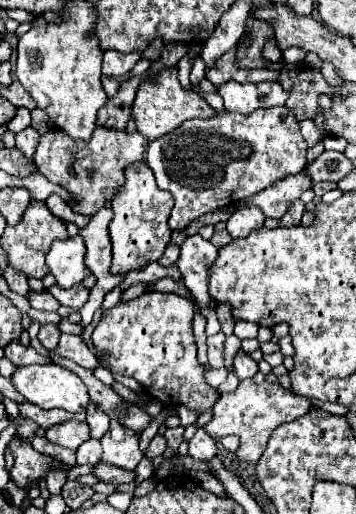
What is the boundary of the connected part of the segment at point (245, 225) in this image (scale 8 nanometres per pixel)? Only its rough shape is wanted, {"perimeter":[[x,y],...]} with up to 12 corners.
{"perimeter":[[250,206],[228,218],[232,238],[264,226],[264,214]]}

